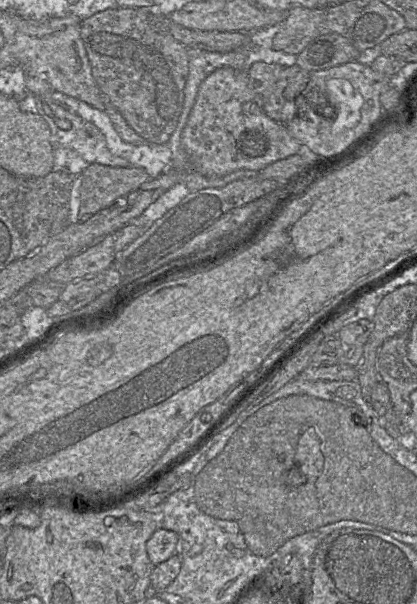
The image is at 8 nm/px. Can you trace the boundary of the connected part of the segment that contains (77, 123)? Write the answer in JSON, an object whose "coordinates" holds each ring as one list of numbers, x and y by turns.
{"coordinates":[[25,75,25,85,34,95,31,98,35,100,39,115,47,122,51,134,53,145,59,144,65,148,77,152,89,164,97,163,110,167,132,167,131,164,124,158,111,154,107,147,105,136,91,122,84,120,75,113,70,113,52,98,52,87,44,80]]}

